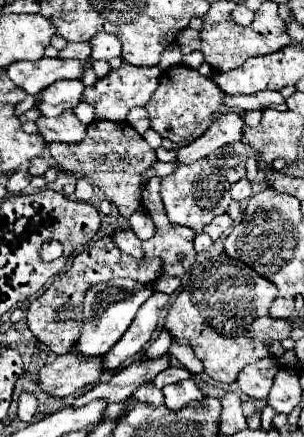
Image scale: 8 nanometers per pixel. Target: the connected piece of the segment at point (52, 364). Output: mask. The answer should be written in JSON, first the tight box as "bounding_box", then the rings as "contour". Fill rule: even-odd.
{"bounding_box":[38,351,100,397],"contour":[[[76,351],[66,355],[48,353],[46,363],[38,373],[38,387],[52,397],[68,397],[88,385],[98,383],[100,377],[100,357],[84,361]]]}

